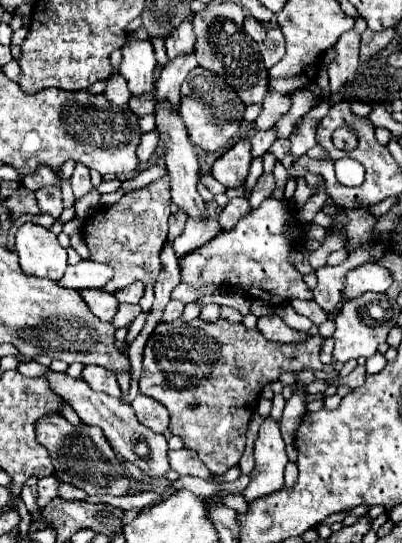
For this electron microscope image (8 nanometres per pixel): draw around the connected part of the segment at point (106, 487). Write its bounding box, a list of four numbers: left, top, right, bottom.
[35,413,131,495]

